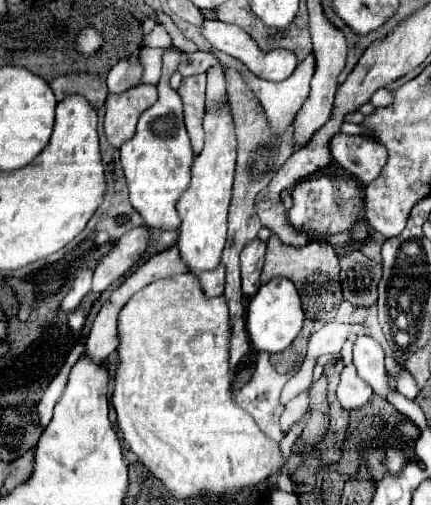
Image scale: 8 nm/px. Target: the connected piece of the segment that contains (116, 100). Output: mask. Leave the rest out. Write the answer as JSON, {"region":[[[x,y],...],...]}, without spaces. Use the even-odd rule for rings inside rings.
{"region":[[[139,84],[121,94],[107,96],[105,102],[105,136],[113,148],[119,148],[125,140],[135,134],[137,118],[143,110],[153,106],[157,100],[157,88]]]}

